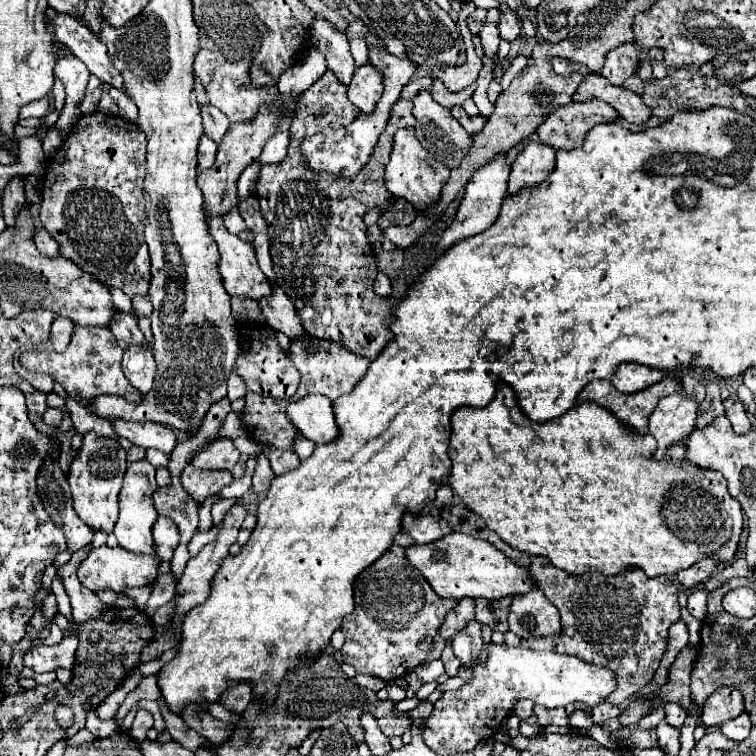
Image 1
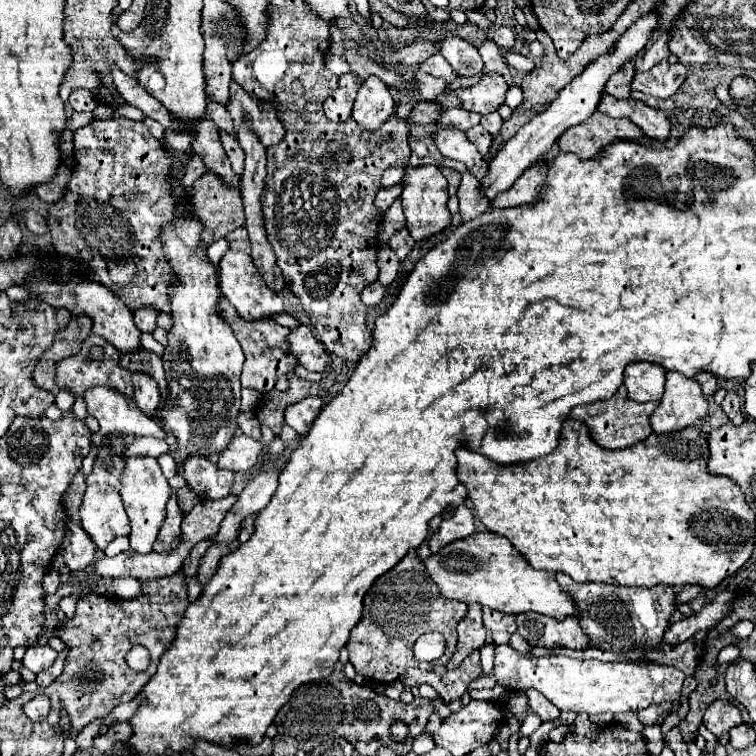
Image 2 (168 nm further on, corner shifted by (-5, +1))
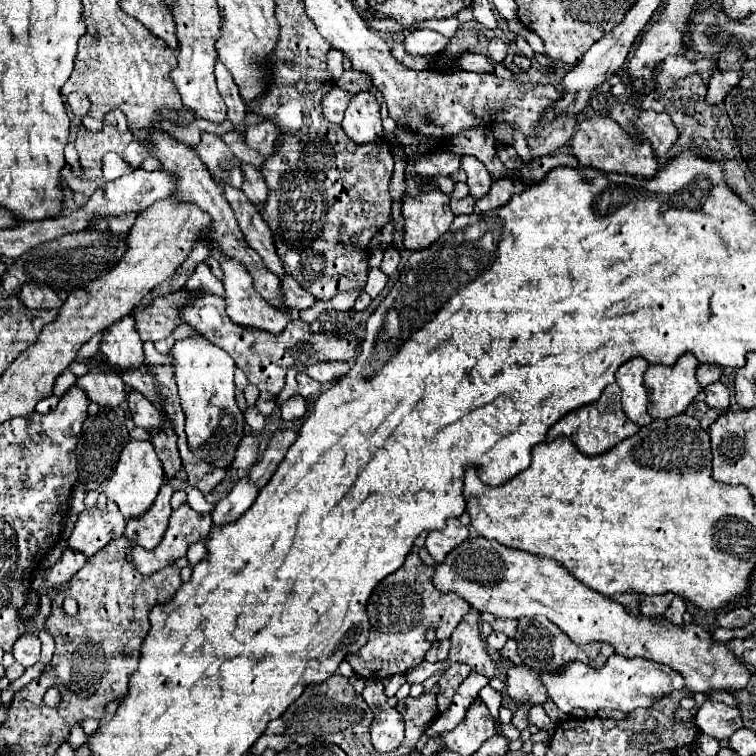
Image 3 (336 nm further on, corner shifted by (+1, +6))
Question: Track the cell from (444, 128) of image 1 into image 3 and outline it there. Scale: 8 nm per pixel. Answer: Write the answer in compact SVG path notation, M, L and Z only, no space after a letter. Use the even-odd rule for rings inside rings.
M462 156L462 168L468 174L468 186L470 186L470 196L472 198L482 198L490 186L492 186L492 176L488 174L486 166L478 162L472 156Z

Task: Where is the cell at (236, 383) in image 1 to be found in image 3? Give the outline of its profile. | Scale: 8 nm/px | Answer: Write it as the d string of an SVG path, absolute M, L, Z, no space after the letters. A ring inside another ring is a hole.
M164 484L152 504L150 510L146 510L142 516L132 518L126 522L124 536L134 540L142 548L156 548L168 528L168 518L172 514L170 498L174 494L174 488L170 484Z

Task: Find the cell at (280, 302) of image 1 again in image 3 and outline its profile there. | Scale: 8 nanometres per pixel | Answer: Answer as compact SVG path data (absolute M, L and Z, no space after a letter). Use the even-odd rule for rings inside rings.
M320 362L314 364L312 368L306 370L306 374L322 384L330 384L340 380L342 376L346 376L350 372L350 364L348 362Z

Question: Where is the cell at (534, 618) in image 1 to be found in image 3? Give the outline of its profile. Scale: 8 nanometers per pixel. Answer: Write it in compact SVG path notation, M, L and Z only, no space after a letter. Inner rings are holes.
M536 616L536 618L520 618L516 636L514 636L516 644L518 644L518 654L522 658L522 662L538 672L554 672L556 668L564 668L564 664L570 664L572 660L580 660L592 668L602 668L604 660L608 660L608 656L614 654L614 648L604 644L604 642L592 642L586 646L574 644L564 632L560 632L560 628L556 628L556 624L552 624L548 618L544 616Z

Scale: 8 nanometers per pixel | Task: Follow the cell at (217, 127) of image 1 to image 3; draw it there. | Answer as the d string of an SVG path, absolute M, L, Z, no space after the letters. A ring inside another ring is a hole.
M244 164L242 166L242 172L244 172L242 192L256 206L256 210L262 212L262 208L264 208L264 204L268 200L268 186L264 182L264 176L256 168L252 168L250 164Z

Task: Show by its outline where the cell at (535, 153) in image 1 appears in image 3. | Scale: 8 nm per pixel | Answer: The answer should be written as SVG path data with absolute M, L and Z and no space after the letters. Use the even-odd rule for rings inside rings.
M496 180L488 192L488 196L482 196L480 200L476 200L474 204L474 212L476 214L484 214L488 210L496 210L500 206L504 206L514 194L524 192L526 186L522 182L514 182L514 180Z

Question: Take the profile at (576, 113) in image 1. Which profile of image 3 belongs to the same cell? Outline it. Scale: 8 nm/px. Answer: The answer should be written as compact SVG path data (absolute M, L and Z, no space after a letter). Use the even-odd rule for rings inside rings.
M592 114L592 116L584 118L578 124L578 130L576 130L570 146L582 166L590 166L590 168L596 168L602 172L618 172L618 174L650 178L650 176L656 176L656 172L660 168L656 162L656 156L652 152L652 146L648 142L638 144L606 114Z

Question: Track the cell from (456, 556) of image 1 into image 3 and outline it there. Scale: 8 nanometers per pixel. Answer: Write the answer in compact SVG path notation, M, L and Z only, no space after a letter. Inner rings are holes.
M482 536L470 538L462 542L458 548L454 548L442 564L436 566L434 574L434 584L442 592L456 592L460 594L472 608L478 608L480 612L488 612L494 616L502 618L534 618L534 616L546 616L550 622L554 622L568 638L576 644L590 644L590 642L608 642L614 646L614 652L626 658L646 658L654 660L658 664L670 666L676 672L680 672L686 680L686 686L692 692L700 694L710 694L710 692L738 692L744 690L748 680L750 680L750 670L742 666L740 660L728 650L726 644L714 642L712 634L704 630L700 624L682 624L676 626L668 622L666 618L648 618L648 616L632 616L620 602L616 602L610 596L604 596L580 580L576 580L566 568L562 568L556 560L552 558L542 558L542 556L532 556L522 550L506 548L494 540L486 540Z

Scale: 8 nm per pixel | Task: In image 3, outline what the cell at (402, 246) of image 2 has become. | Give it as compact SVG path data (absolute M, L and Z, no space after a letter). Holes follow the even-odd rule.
M388 248L388 250L384 252L384 260L382 260L382 264L380 264L380 270L382 270L386 276L392 276L392 274L396 272L396 268L398 268L398 262L400 262L400 254L396 254L394 248Z

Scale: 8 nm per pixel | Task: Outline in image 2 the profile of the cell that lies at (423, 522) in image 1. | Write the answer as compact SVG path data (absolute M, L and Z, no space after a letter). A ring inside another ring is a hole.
M462 505L456 509L456 515L452 515L450 519L444 519L440 529L436 533L430 535L428 539L428 545L430 545L430 551L432 553L438 553L444 545L456 541L456 539L462 539L462 537L468 537L474 533L474 517L472 517L472 511Z

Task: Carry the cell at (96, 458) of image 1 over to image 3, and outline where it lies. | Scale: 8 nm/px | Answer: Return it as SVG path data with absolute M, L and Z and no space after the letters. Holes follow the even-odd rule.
M108 502L106 510L86 508L78 516L78 522L68 538L68 546L92 558L110 540L116 540L124 534L124 524L126 520L114 502Z

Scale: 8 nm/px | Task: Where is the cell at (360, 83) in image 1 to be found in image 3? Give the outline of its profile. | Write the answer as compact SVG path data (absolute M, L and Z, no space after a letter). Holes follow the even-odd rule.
M360 92L352 96L350 106L344 114L342 128L346 136L356 144L370 144L384 136L382 120L380 120L380 104L368 92Z

